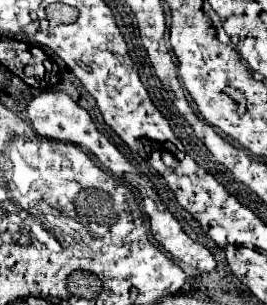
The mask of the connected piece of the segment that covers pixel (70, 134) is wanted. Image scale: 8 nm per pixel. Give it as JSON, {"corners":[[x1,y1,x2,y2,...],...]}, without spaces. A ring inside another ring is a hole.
{"corners":[[45,89,37,95,31,97,31,101,27,103,27,115,29,115,29,121,35,129,37,135,41,137,47,137,47,139,57,139,57,141,67,141,67,143,73,143,77,147,83,147,87,149,89,153,93,153,99,163,109,169,115,177,119,179,125,179,125,173,131,173,135,167,119,153,119,149,107,139,103,137,95,123,91,121,89,113,85,109,81,109,67,93,59,93,59,91,53,91,53,89],[129,169,129,171,127,171]]}

